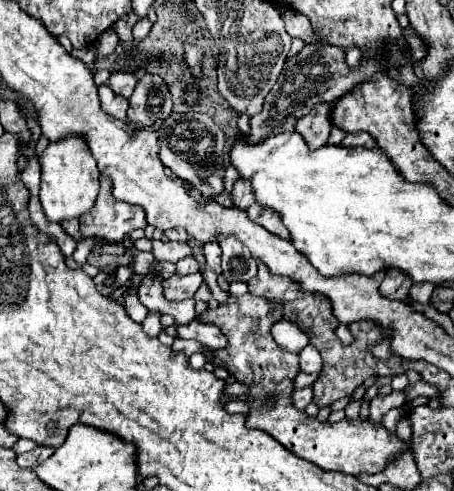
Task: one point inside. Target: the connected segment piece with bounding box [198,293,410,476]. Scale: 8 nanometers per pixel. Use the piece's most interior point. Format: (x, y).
(351, 446)

